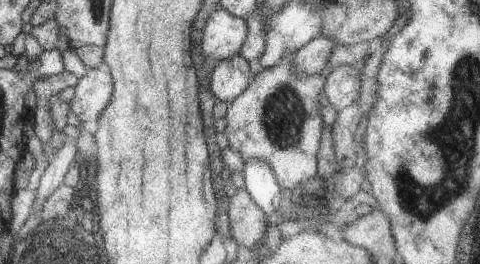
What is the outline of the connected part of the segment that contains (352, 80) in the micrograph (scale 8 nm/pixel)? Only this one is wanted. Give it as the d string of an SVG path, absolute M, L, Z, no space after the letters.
M338 66L326 76L324 94L330 106L340 112L350 106L360 94L360 74L352 66Z

